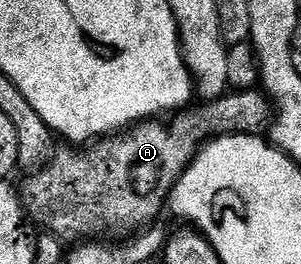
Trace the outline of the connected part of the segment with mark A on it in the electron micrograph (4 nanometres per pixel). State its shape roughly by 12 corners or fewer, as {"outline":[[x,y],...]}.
{"outline":[[262,89],[66,145],[20,198],[63,241],[133,236],[200,145],[265,136]]}

